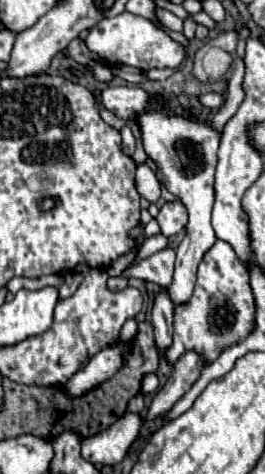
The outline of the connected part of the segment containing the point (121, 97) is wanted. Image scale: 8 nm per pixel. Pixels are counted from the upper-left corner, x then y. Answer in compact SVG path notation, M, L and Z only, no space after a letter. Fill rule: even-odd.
M107 87L101 91L101 105L127 119L135 111L149 107L149 93L141 87Z

